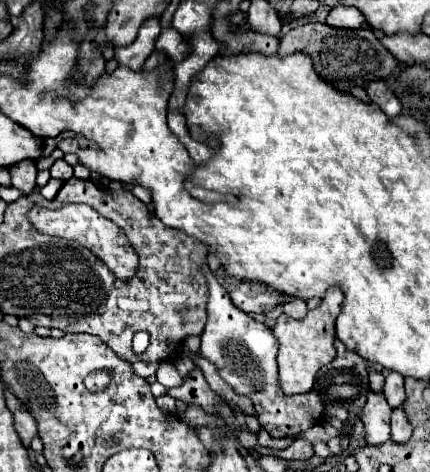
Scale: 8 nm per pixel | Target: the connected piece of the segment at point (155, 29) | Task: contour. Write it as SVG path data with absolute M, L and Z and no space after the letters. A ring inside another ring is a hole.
M152 16L142 24L142 28L132 44L114 48L118 64L128 66L130 70L142 70L146 58L154 50L154 42L158 36L160 36L160 16Z

